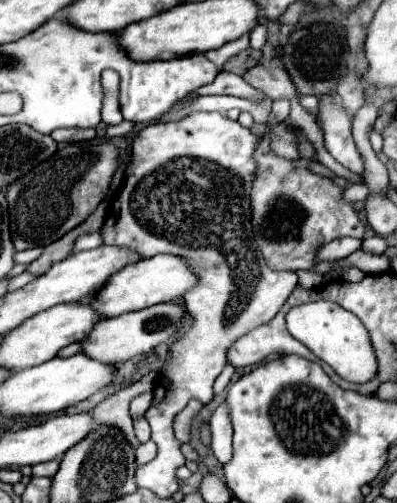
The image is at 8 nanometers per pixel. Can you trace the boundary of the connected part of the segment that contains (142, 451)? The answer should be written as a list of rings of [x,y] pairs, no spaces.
[[[153,441],[141,443],[141,445],[137,447],[137,465],[145,465],[145,463],[149,463],[155,455],[157,455],[157,447],[155,447]]]

